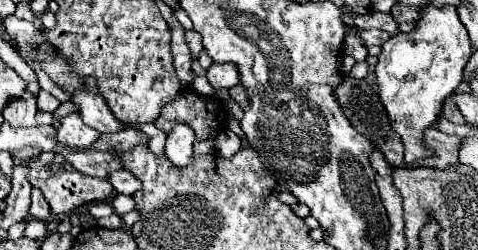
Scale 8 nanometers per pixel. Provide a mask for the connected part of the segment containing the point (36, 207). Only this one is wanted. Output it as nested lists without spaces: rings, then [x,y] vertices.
[[[33,189],[33,193],[31,193],[31,209],[29,209],[29,213],[31,213],[31,217],[41,219],[41,221],[51,219],[51,215],[53,215],[47,201],[43,199],[43,195],[37,189]]]

